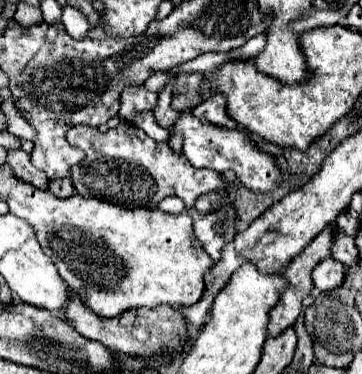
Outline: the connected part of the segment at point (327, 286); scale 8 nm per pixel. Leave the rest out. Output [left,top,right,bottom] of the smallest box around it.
[313,257,345,291]

